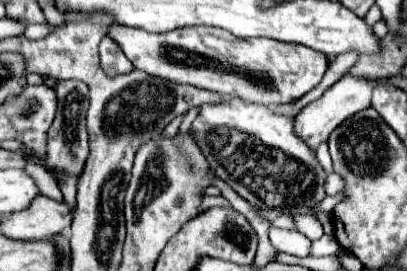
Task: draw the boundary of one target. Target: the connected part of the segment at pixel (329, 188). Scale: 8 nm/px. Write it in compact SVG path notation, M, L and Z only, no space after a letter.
M332 173L332 175L328 175L326 177L326 183L324 183L324 191L326 191L326 195L336 195L336 193L340 193L342 191L342 185L344 181L336 175L336 173Z

